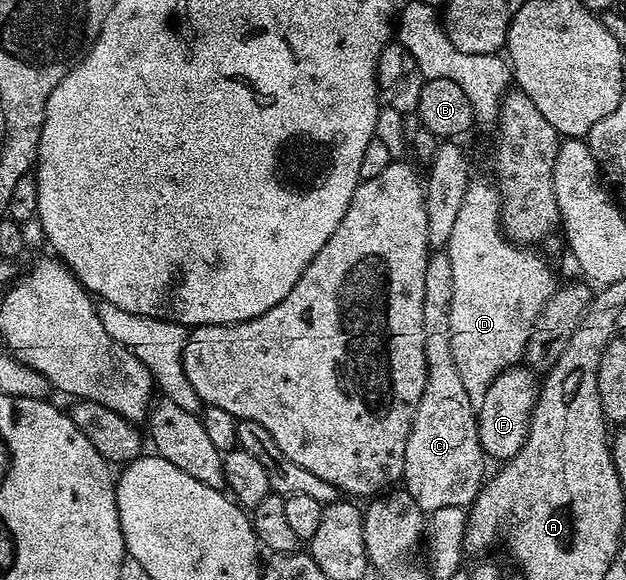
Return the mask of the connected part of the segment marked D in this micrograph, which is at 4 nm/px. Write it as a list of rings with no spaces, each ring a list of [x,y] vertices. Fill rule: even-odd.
[[[478,178],[468,184],[446,248],[453,274],[450,341],[463,388],[476,409],[482,405],[486,389],[494,385],[494,377],[523,360],[534,321],[558,286],[551,265],[536,252],[539,250],[514,243],[505,235],[500,225],[502,195],[493,187]]]

